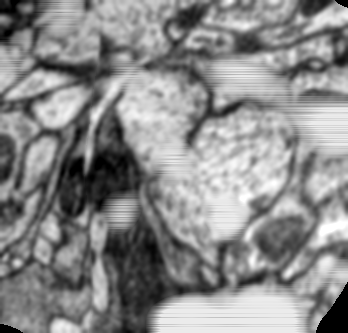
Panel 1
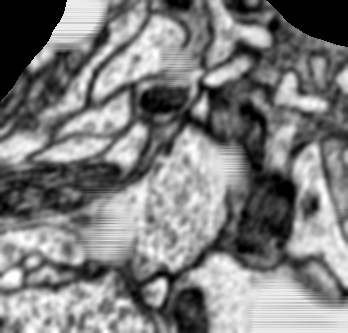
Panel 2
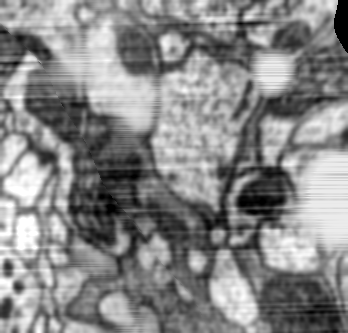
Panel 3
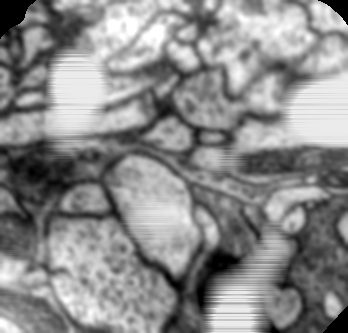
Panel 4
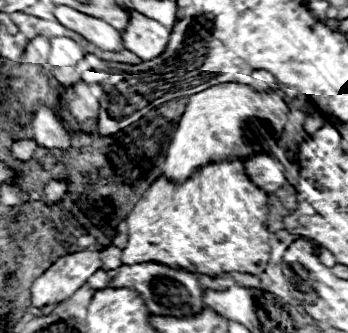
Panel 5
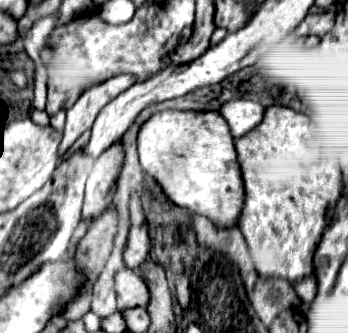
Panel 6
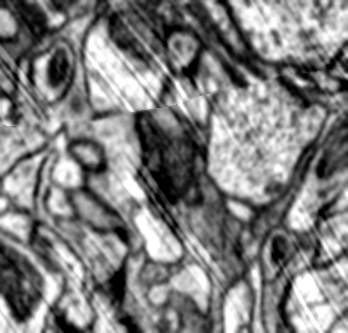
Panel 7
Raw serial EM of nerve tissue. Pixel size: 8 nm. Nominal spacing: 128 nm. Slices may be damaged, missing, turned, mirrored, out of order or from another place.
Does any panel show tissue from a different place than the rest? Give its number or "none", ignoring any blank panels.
none

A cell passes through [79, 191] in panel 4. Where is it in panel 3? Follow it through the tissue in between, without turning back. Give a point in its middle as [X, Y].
[174, 46]

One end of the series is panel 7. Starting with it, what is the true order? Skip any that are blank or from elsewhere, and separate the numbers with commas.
7, 2, 3, 5, 1, 6, 4

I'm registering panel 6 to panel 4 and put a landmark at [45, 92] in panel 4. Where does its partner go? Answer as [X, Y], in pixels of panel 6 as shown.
[192, 53]

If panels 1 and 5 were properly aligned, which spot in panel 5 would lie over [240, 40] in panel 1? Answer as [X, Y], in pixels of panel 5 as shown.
[320, 175]

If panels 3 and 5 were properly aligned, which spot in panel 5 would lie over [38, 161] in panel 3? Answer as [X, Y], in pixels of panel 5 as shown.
[147, 29]

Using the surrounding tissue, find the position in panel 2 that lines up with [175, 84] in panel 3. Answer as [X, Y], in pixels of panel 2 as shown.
[171, 245]

